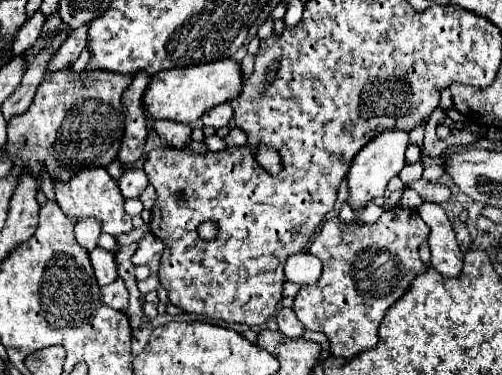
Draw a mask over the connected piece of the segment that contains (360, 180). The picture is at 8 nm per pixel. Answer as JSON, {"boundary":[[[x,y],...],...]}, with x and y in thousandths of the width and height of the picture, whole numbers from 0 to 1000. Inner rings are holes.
{"boundary":[[[797,341],[765,347],[757,363],[737,373],[701,427],[697,459],[693,459],[693,491],[697,491],[697,528],[693,544],[701,555],[717,555],[729,539],[737,539],[749,523],[761,523],[769,507],[769,491],[777,475],[793,469],[793,459],[805,448],[805,405],[813,395],[813,357]]]}

